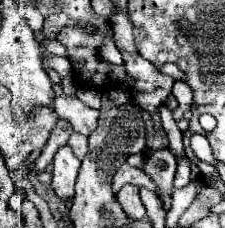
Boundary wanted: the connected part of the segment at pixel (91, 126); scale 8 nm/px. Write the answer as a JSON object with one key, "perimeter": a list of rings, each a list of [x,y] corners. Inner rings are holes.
{"perimeter":[[[68,94],[54,96],[54,112],[58,114],[58,118],[68,120],[74,132],[80,132],[84,136],[90,136],[96,130],[96,122],[100,116],[98,110],[86,106],[78,96]]]}

